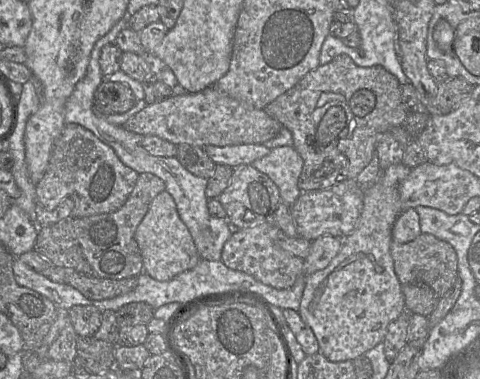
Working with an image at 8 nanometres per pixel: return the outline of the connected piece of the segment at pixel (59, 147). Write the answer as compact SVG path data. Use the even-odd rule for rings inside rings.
M68 123L54 141L45 174L35 185L37 202L51 211L63 199L71 198L74 202L71 217L75 218L114 212L126 202L138 175L92 132L78 124Z

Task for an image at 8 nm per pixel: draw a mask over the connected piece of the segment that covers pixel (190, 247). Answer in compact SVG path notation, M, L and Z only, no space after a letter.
M165 190L152 200L135 231L135 240L141 253L143 271L158 281L171 280L193 268L200 260L189 230L180 219L172 196Z

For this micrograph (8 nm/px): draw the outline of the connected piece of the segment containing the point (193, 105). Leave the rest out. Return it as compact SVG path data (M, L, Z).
M214 86L198 93L170 95L163 100L147 104L128 119L123 129L145 136L157 136L176 146L189 144L204 147L240 144L263 144L275 138L282 125L264 109L253 109L220 92Z

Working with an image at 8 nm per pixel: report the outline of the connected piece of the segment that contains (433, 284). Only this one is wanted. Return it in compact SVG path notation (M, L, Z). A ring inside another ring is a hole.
M421 233L414 240L397 244L391 242L390 253L394 262L394 271L400 284L426 284L443 297L458 278L457 255L454 248L446 241L432 234Z

